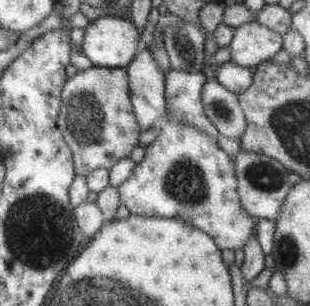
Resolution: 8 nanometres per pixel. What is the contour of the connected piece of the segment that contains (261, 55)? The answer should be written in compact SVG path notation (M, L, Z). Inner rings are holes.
M252 21L235 29L229 48L233 62L252 67L268 61L283 49L283 35Z

